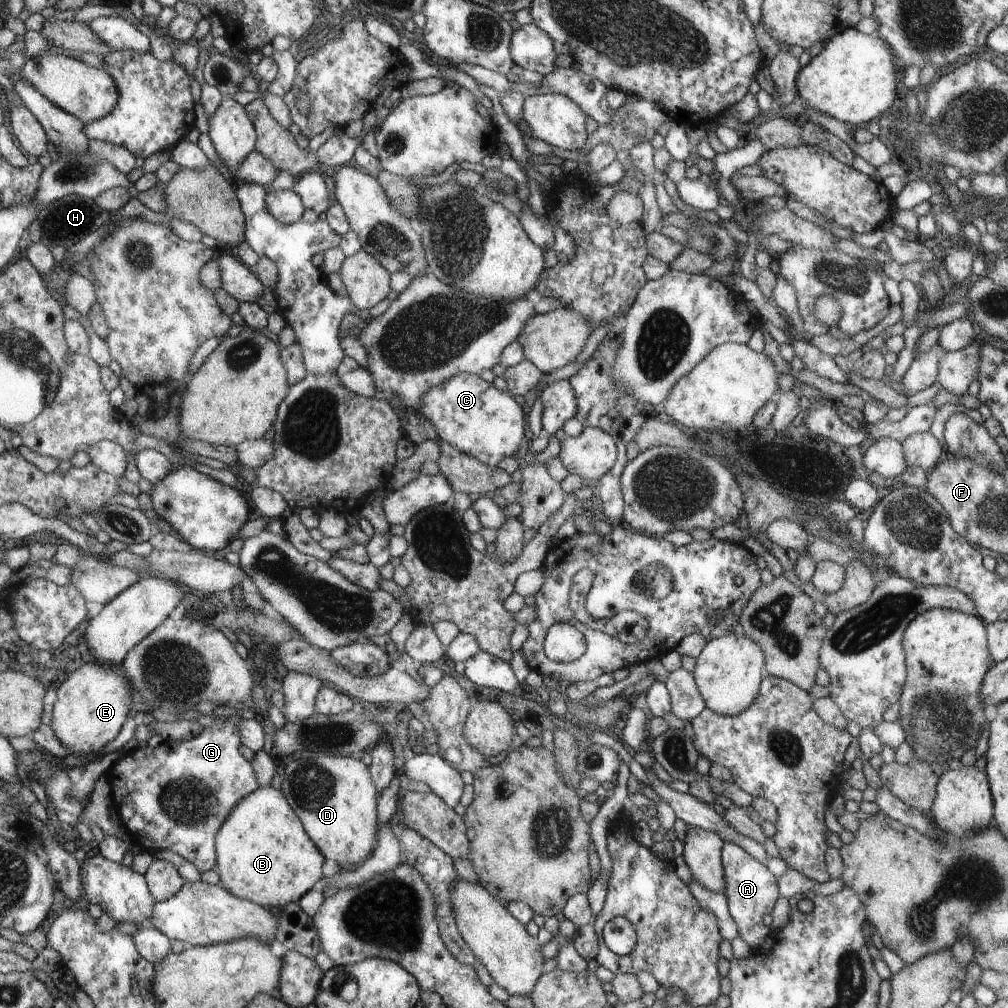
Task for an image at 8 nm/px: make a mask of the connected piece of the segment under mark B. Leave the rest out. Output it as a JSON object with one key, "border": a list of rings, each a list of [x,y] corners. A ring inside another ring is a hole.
{"border":[[[272,786],[259,787],[244,797],[227,817],[228,822],[223,822],[224,830],[220,830],[220,838],[215,838],[215,850],[220,850],[220,862],[215,862],[220,872],[217,884],[221,887],[241,899],[277,911],[288,903],[296,902],[322,878],[323,853],[306,834],[298,815],[282,791]]]}

